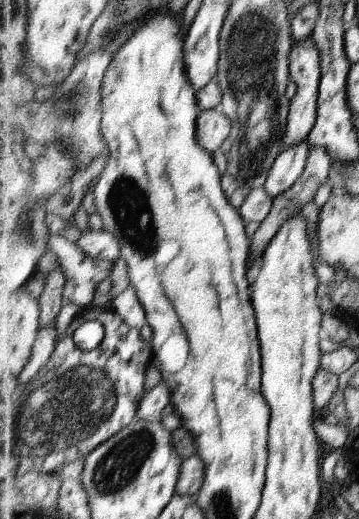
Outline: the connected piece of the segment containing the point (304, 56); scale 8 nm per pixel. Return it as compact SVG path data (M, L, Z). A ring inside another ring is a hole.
M308 36L302 41L293 41L293 50L288 57L289 77L297 85L296 95L290 101L288 119L286 121L286 133L280 149L284 151L290 145L298 145L308 138L316 121L316 101L319 97L320 77L320 49L314 45L312 37Z

